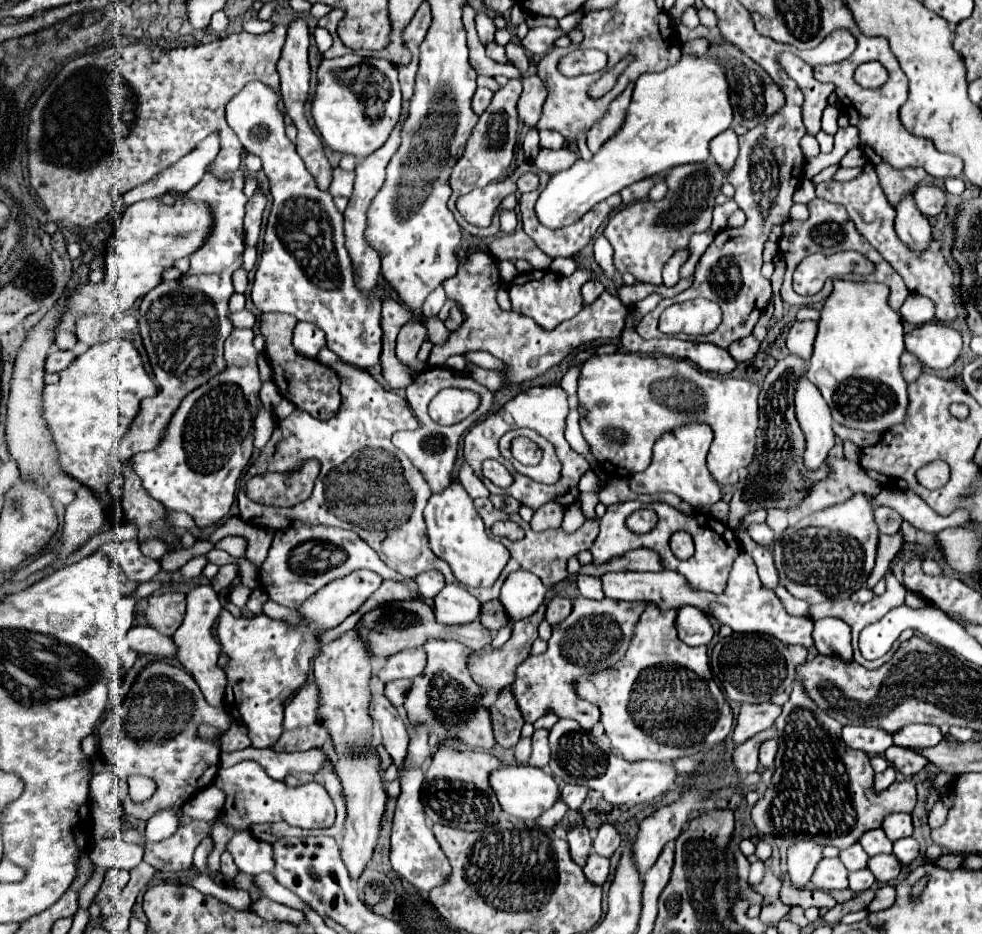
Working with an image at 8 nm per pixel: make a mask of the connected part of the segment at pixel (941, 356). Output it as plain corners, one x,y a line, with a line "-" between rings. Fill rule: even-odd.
929,322
905,334
905,350
917,356
925,368
949,368
961,352
961,334
953,328

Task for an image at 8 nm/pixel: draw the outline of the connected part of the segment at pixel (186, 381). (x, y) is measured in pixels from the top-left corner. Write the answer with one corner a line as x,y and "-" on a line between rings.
239,170
231,180
219,180
205,174
203,180
183,194
185,200
207,202
213,214
211,232
203,246
191,254
191,268
175,282
161,282
145,294
139,306
139,330
145,350
151,360
155,382
161,388
157,396
145,398
141,410
131,422
125,438
119,442
119,456
131,458
133,454
147,452
159,444
163,428
175,414
179,400
193,388
205,384
211,376
221,372
223,366
223,342
229,336
227,302
233,294
231,274
243,264
243,216
247,196
243,194
245,172

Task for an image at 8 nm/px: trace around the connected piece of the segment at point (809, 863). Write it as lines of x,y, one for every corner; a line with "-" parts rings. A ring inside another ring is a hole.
797,840
791,844
787,852
787,862
791,862
789,878
793,888
805,888
809,884
817,862
823,858
821,852
823,852
823,846
815,844
813,840

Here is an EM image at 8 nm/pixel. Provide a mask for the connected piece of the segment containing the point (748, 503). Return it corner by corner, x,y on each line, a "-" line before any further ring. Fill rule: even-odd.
787,356
785,360
777,362
777,366
767,374
763,388
759,392
759,430
757,430
757,444
755,444
755,458
747,466
747,478
743,486
737,486
733,492
733,500
729,502
729,520
727,526
735,528
737,522
755,510
769,510
781,508
789,510
805,500
809,490
825,480
831,474
831,466
823,462
817,470
805,468
803,452
805,452
805,436
799,428
793,408
793,390
795,390
795,376
803,374
803,360
797,356

